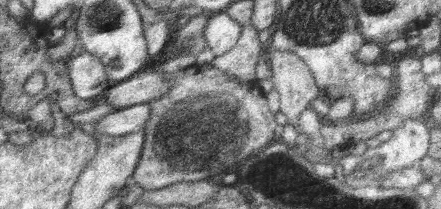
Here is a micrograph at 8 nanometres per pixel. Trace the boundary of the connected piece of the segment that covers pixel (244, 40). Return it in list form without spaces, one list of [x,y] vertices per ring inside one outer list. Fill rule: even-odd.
[[[249,24],[243,26],[237,44],[223,56],[209,58],[209,64],[221,74],[229,74],[239,82],[257,82],[255,64],[263,58],[263,46],[259,42],[259,30]]]

